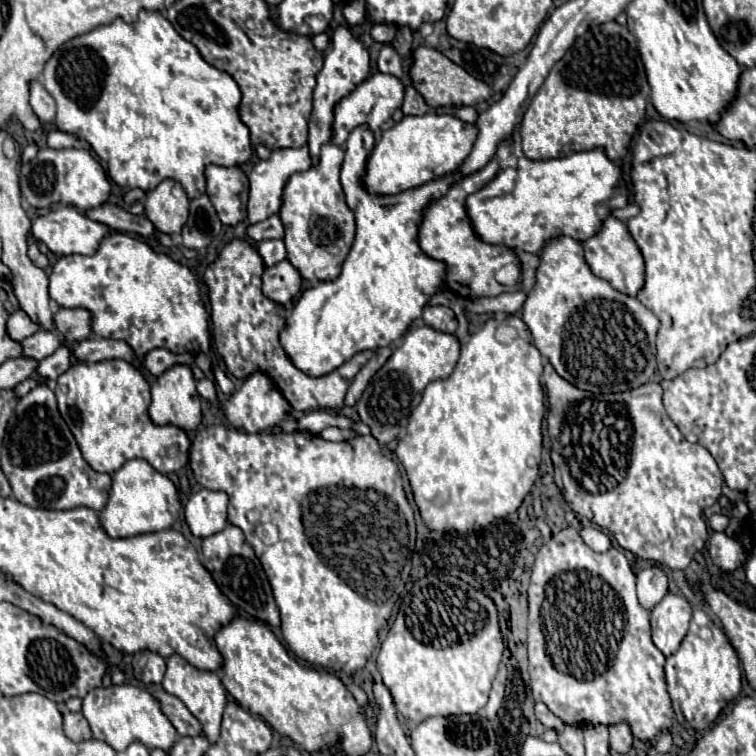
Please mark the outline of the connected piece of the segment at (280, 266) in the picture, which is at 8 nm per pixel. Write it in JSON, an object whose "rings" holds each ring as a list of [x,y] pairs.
{"rings":[[[284,260],[264,270],[262,282],[264,282],[262,286],[264,296],[268,296],[278,304],[284,304],[284,302],[290,302],[300,292],[302,276],[288,260]]]}

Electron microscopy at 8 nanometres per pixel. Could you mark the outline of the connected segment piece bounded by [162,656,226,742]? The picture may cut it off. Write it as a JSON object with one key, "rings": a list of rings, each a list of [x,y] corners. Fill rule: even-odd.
{"rings":[[[170,656],[166,660],[166,674],[162,680],[162,686],[166,692],[178,696],[186,708],[198,718],[198,722],[202,724],[202,732],[208,736],[210,742],[216,742],[218,734],[220,734],[220,722],[222,722],[222,712],[226,706],[226,690],[222,686],[222,680],[218,676],[218,672],[212,670],[200,670],[192,664],[188,664],[182,656]]]}

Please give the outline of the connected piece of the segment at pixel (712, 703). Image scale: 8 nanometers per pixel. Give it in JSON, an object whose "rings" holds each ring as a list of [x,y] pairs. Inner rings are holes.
{"rings":[[[702,608],[694,610],[690,630],[678,652],[666,658],[664,670],[676,720],[682,726],[690,726],[694,730],[710,728],[718,720],[722,708],[726,708],[726,704],[730,704],[742,688],[740,660],[736,650],[728,642],[722,628]]]}

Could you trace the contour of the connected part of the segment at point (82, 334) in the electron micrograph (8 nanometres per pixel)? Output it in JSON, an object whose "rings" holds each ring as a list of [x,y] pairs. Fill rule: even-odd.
{"rings":[[[60,308],[54,316],[56,330],[70,342],[80,342],[90,336],[90,312],[84,308]]]}

